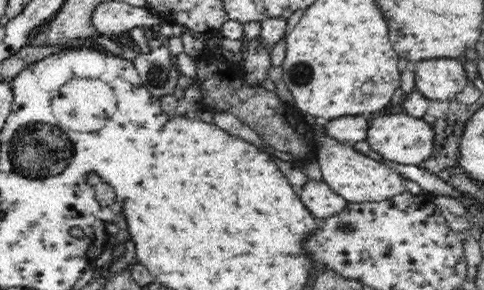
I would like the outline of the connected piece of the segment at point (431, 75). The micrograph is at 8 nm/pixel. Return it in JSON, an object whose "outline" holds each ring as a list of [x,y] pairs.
{"outline":[[[430,59],[418,63],[415,91],[428,99],[446,101],[458,95],[468,84],[464,65],[456,59]]]}

